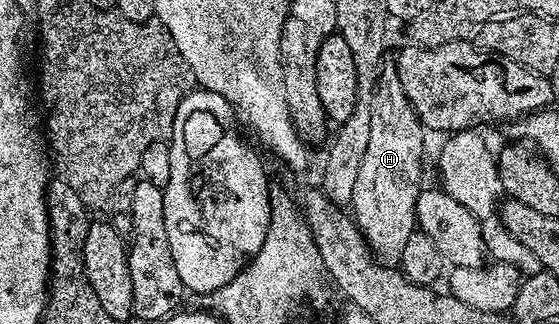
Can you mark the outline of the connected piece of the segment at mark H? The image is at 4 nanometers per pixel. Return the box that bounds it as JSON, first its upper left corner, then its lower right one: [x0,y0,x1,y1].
[350,84,426,258]

